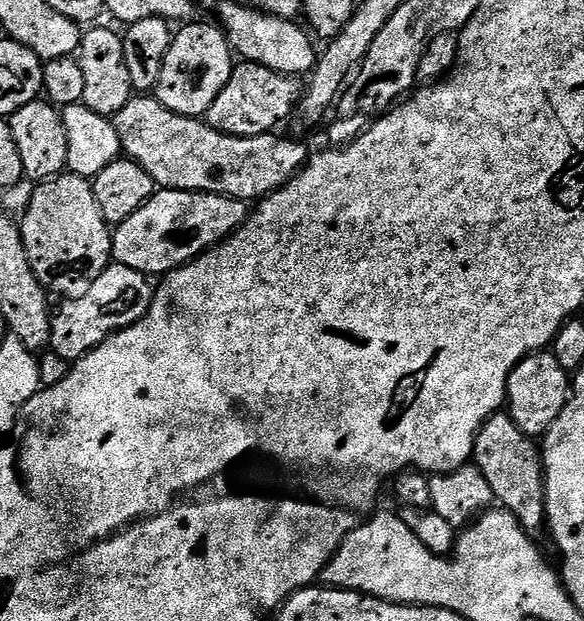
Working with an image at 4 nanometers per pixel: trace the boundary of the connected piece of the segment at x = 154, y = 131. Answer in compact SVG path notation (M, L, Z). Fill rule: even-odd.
M135 94L128 106L124 106L124 110L120 110L112 119L122 143L122 152L137 164L143 164L159 189L215 192L221 196L230 196L233 200L257 202L277 188L283 188L292 177L298 175L298 171L312 155L311 149L306 149L300 141L289 140L274 132L265 132L259 136L230 136L227 132L213 128L205 119L181 116L168 110L168 106L150 94Z

